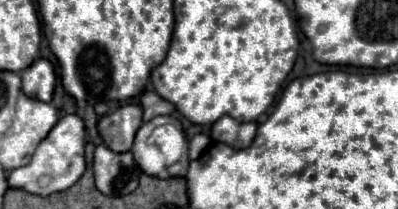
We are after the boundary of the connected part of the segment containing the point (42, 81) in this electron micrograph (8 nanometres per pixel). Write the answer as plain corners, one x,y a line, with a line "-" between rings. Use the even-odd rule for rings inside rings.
36,59
20,75
22,75
22,91
28,97
34,97
34,99
40,99
46,103
52,99
56,75
54,75
54,67
50,61

